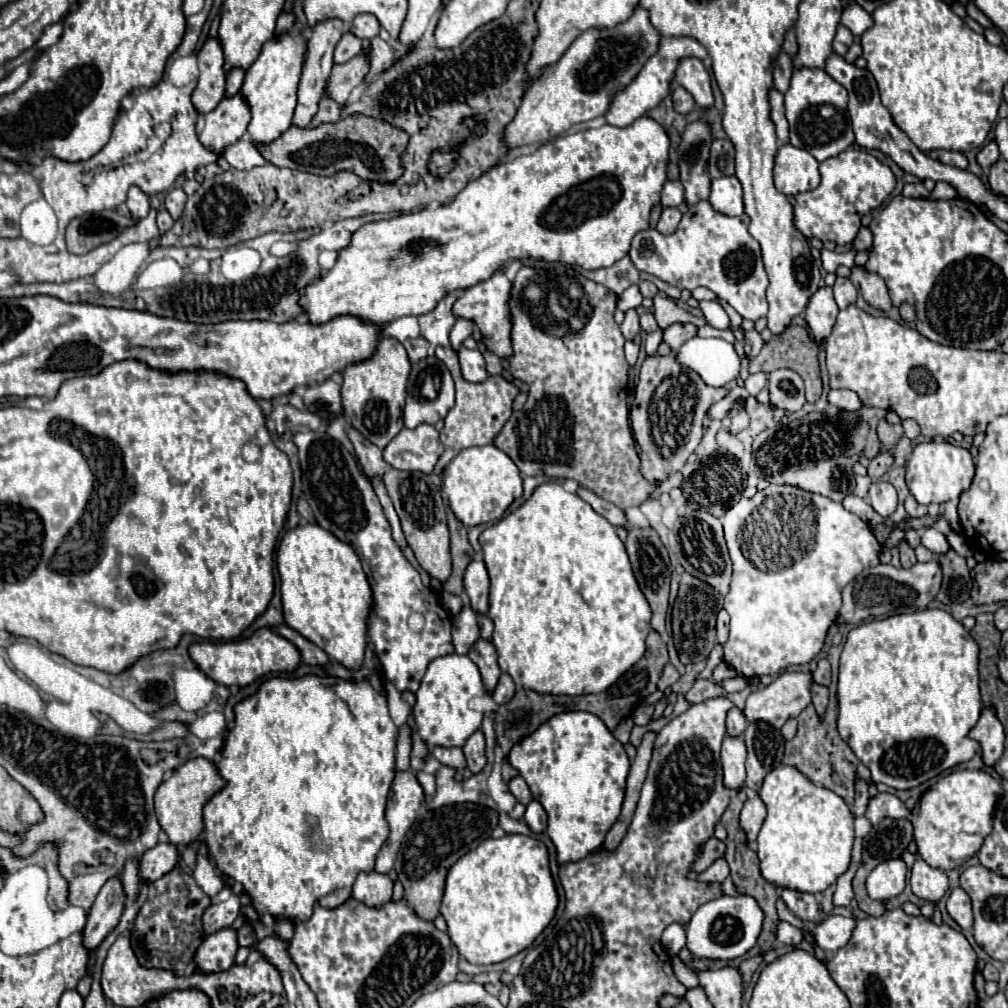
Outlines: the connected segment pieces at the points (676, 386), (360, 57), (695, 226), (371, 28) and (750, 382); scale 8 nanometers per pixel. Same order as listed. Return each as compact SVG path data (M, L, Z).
M674 323L666 327L662 341L670 345L670 353L646 357L640 369L640 381L630 409L630 425L640 449L640 469L648 481L664 481L684 467L686 459L694 453L702 439L702 421L708 407L728 395L726 387L706 385L692 369L676 361L676 353L682 343L692 339L696 331L698 327L692 323Z
M366 45L362 53L352 57L348 63L332 67L326 95L330 95L340 105L344 105L350 93L364 83L364 77L368 71L370 71L370 57L368 57L368 45Z
M698 201L682 215L672 235L662 235L656 229L638 233L630 247L630 259L636 269L656 275L678 289L694 291L696 287L708 287L720 299L728 301L744 319L756 321L768 313L766 289L770 281L762 265L760 245L748 233L748 225L750 217L746 213L728 217L714 211L708 201Z
M366 13L366 15L358 15L358 17L352 21L350 31L352 31L356 37L360 37L360 39L370 41L370 39L374 39L374 37L378 35L380 23L378 23L378 19L376 19L374 15L368 15L368 13Z
M763 372L750 374L745 380L745 389L750 396L756 396L765 386L767 386L767 375Z

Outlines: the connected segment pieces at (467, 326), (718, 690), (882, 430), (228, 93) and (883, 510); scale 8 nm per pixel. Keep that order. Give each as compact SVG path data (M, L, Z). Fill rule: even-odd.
M458 319L456 325L454 325L452 331L450 331L450 347L452 347L454 351L458 351L460 345L464 343L464 339L472 335L472 329L474 329L472 321L468 321L468 319Z
M698 681L690 691L688 691L688 701L690 703L700 703L700 701L706 701L706 699L714 699L714 697L722 697L724 695L724 689L712 681Z
M886 419L878 421L878 439L886 449L894 449L894 445L898 443L898 439L904 435L902 425L890 425Z
M232 69L232 73L226 77L224 97L234 97L238 93L238 89L242 87L242 81L244 81L244 71L242 69Z
M874 481L870 485L868 499L870 499L870 505L874 507L874 511L878 511L882 517L890 517L898 505L896 489L888 481Z

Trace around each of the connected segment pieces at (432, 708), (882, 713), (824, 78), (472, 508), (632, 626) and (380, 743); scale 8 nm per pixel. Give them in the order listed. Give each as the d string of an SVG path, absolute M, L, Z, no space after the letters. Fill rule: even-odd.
M446 655L434 659L426 675L420 683L420 689L416 691L416 705L414 705L414 719L418 725L418 733L428 747L462 747L466 743L466 737L470 737L474 731L482 725L482 713L472 711L468 707L468 701L472 697L482 697L486 693L480 671L474 661L470 661L468 655Z
M924 609L924 611L914 611L914 613L902 613L902 615L892 615L888 619L880 621L866 621L858 627L854 627L844 643L842 655L840 655L840 673L838 673L838 733L840 737L850 745L854 755L870 769L872 773L872 783L884 783L894 789L912 789L922 783L926 783L932 777L938 777L946 769L970 761L974 753L978 751L978 741L966 737L968 731L976 725L980 711L982 711L982 699L980 699L980 689L978 689L978 645L972 639L972 635L964 629L960 621L956 621L950 613L940 611L940 609Z
M810 67L796 69L790 81L790 89L784 95L784 103L786 103L786 117L790 123L790 143L794 147L812 153L816 161L822 163L854 145L854 131L850 115L846 111L848 93L824 69L810 69Z
M496 445L468 447L458 453L444 471L442 493L448 499L454 515L466 525L474 527L480 523L496 521L512 505L516 497L522 497L522 477L516 463Z
M542 483L536 487L532 497L520 505L516 511L506 515L502 521L494 523L492 527L484 529L480 535L480 545L484 551L484 563L490 573L490 611L488 617L494 621L494 635L492 643L498 651L498 665L504 673L508 673L518 685L524 689L532 689L536 693L550 693L550 695L586 695L586 693L602 693L612 683L618 681L622 673L626 673L646 651L646 635L650 633L650 617L652 609L642 595L636 577L632 573L628 553L624 543L616 535L616 529L598 515L586 501L582 501L576 493L568 493L558 483Z
M304 675L304 677L272 677L264 681L254 695L234 705L234 727L230 729L226 737L222 759L216 765L226 785L218 793L214 793L204 805L206 845L208 845L210 855L214 855L218 871L230 881L238 881L244 885L244 891L252 899L256 911L270 913L272 917L290 917L290 919L306 921L316 901L320 901L320 905L330 907L330 909L342 905L352 895L352 885L354 885L356 875L360 871L372 871L376 853L384 845L386 833L388 833L384 809L386 809L386 797L390 793L390 781L394 779L394 773L396 773L396 767L394 767L396 725L388 713L386 701L388 701L386 693L376 691L370 679L348 681L348 679L338 679L338 677ZM322 679L336 679L336 681L328 685ZM330 829L338 829L338 835L330 835ZM314 833L320 835L322 847L314 847L314 841L312 841Z

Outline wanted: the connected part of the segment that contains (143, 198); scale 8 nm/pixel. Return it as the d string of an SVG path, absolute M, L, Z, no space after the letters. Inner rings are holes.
M130 187L128 191L128 199L126 199L126 205L132 213L134 219L144 219L150 211L150 199L146 193L142 193L138 187Z

